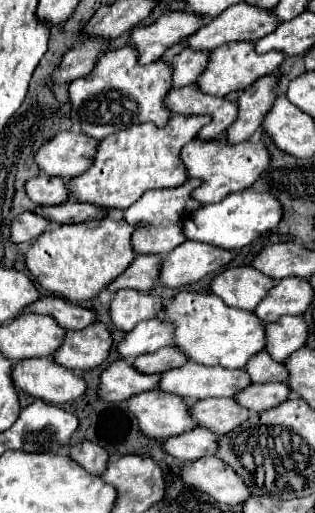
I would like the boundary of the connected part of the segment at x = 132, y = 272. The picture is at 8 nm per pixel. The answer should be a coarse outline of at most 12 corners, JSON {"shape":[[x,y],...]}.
{"shape":[[138,255],[106,289],[150,291],[160,257]]}

